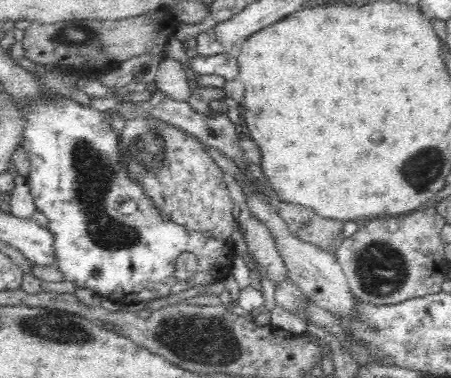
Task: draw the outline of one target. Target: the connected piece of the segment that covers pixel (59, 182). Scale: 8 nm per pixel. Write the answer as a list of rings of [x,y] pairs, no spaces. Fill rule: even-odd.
[[[72,99],[58,101],[51,105],[38,104],[38,108],[28,116],[28,124],[23,136],[23,147],[30,161],[29,172],[26,176],[26,184],[30,187],[33,194],[35,208],[38,213],[44,215],[48,219],[47,231],[52,237],[52,256],[54,261],[52,266],[56,267],[64,275],[64,283],[76,285],[78,289],[90,289],[98,294],[106,304],[118,305],[120,303],[138,303],[150,302],[150,300],[158,300],[168,296],[176,296],[180,292],[197,287],[209,287],[212,284],[223,282],[229,274],[233,273],[233,259],[235,258],[235,248],[232,241],[228,237],[222,237],[221,234],[214,233],[210,229],[186,229],[186,226],[178,224],[178,222],[170,219],[168,214],[162,213],[158,206],[148,198],[146,190],[142,188],[140,180],[132,175],[129,171],[129,165],[126,164],[125,149],[122,148],[121,136],[114,132],[111,125],[110,113],[85,107]],[[184,253],[194,253],[198,258],[197,276],[192,281],[181,283],[175,277],[174,265],[178,257]]]

